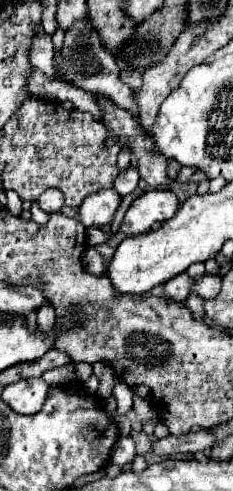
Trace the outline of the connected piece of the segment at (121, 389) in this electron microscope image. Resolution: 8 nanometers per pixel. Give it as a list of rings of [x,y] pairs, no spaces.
[[[122,381],[116,383],[112,395],[116,398],[117,403],[120,404],[120,415],[124,415],[133,407],[132,389],[126,383]]]

